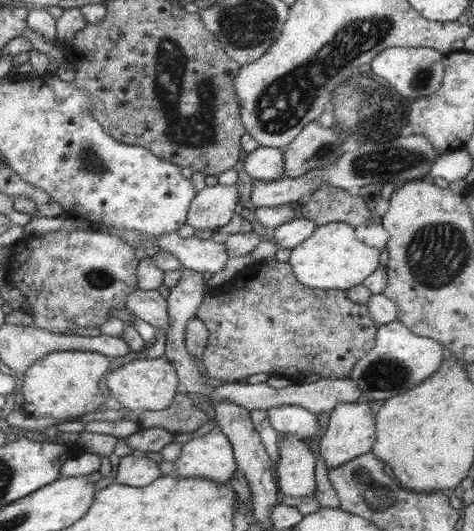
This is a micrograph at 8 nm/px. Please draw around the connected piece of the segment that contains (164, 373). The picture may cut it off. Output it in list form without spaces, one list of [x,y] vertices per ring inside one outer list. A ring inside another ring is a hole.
[[[164,356],[132,360],[112,371],[111,375],[107,375],[105,385],[112,397],[124,405],[127,411],[161,411],[167,409],[174,402],[173,397],[177,395],[177,375],[175,375],[173,366]]]

